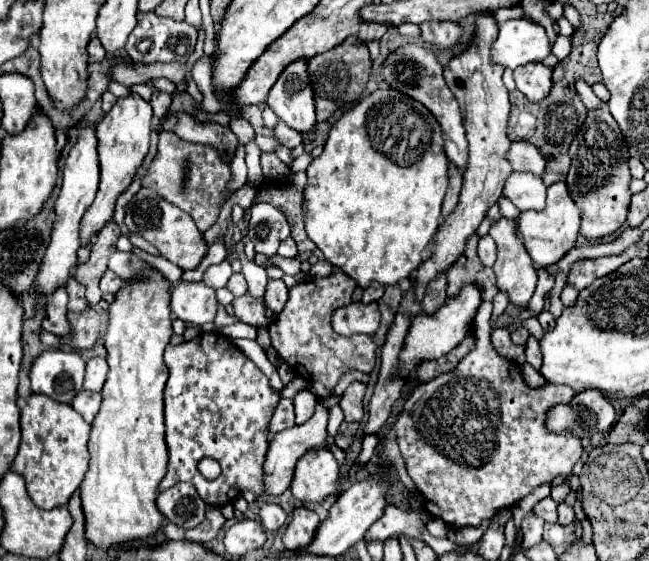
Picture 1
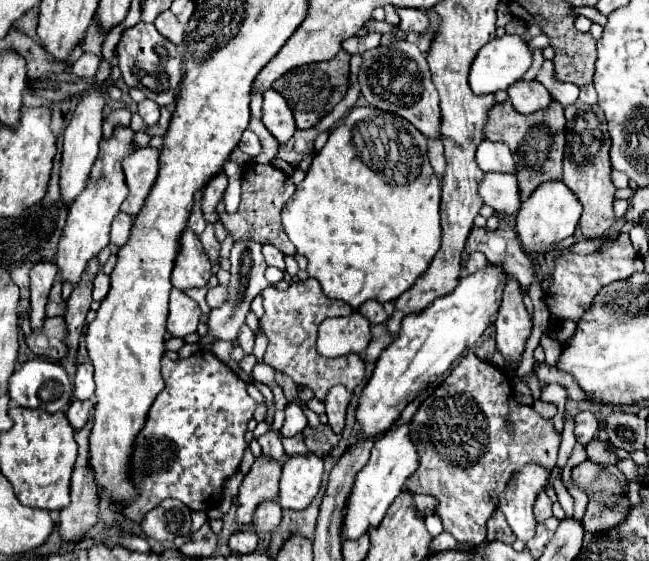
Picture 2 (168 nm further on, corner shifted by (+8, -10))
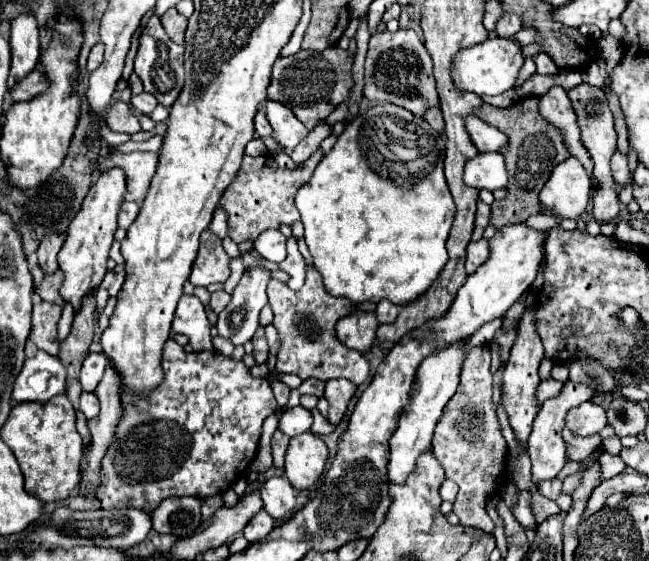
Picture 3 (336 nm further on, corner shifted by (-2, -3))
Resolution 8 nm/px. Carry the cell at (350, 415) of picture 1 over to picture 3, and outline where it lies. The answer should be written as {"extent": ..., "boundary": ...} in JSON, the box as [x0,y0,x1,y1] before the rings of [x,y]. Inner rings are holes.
{"extent":[324,379,356,425],"boundary":[[[332,379],[326,381],[326,389],[324,389],[324,397],[328,399],[330,407],[328,407],[328,421],[332,425],[338,425],[352,395],[356,393],[356,385],[352,381],[346,379]]]}

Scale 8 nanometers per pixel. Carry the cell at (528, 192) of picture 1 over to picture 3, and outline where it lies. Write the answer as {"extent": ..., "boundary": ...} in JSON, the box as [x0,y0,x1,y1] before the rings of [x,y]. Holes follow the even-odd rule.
{"extent":[464,153,508,189],"boundary":[[[478,153],[464,167],[464,183],[476,189],[504,189],[508,173],[500,153]]]}

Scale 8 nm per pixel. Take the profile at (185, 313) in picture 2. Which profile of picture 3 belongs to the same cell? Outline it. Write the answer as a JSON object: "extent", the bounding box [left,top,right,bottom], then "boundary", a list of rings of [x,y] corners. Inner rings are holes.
{"extent":[172,295,210,351],"boundary":[[[182,295],[176,307],[176,315],[172,321],[172,331],[178,335],[186,335],[194,351],[210,351],[210,323],[206,319],[206,309],[194,295]]]}

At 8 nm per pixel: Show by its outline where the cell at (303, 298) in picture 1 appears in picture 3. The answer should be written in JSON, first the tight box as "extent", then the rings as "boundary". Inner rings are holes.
{"extent":[268,267,368,385],"boundary":[[[306,267],[306,283],[302,289],[292,291],[282,281],[270,279],[268,283],[268,301],[274,311],[272,325],[280,335],[280,349],[276,359],[276,369],[280,373],[292,373],[304,379],[320,379],[330,381],[344,377],[356,385],[368,379],[368,361],[362,353],[348,349],[336,337],[338,319],[356,311],[352,301],[334,299],[322,289],[322,279],[314,267]]]}

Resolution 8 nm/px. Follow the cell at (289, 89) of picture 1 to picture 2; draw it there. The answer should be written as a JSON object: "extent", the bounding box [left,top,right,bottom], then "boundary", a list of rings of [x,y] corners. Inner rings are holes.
{"extent":[262,88,296,144],"boundary":[[[272,88],[264,92],[262,122],[280,144],[286,144],[296,132],[296,120],[292,116],[288,102],[282,98],[282,94],[274,92]]]}

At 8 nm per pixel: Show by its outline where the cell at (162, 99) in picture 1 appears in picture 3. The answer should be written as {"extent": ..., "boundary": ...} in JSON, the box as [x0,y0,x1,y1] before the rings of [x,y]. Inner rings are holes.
{"extent":[132,93,158,113],"boundary":[[[138,93],[138,95],[132,95],[132,107],[138,111],[138,113],[152,113],[154,107],[158,105],[158,101],[154,101],[154,97],[150,97],[150,93]]]}

